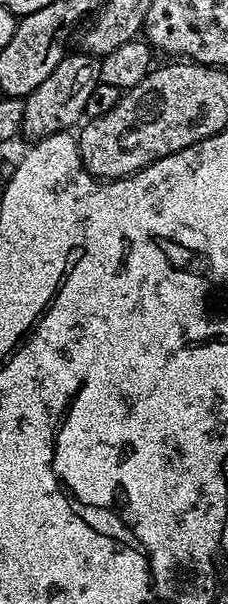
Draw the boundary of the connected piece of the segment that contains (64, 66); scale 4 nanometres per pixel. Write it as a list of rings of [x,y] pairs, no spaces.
[[[66,54],[65,58],[59,61],[59,65],[55,65],[51,77],[47,77],[47,81],[39,85],[39,89],[25,96],[21,135],[29,138],[29,141],[44,139],[45,136],[54,135],[60,131],[72,132],[82,122],[81,114],[84,113],[93,90],[99,87],[101,60],[95,55],[76,54]]]

